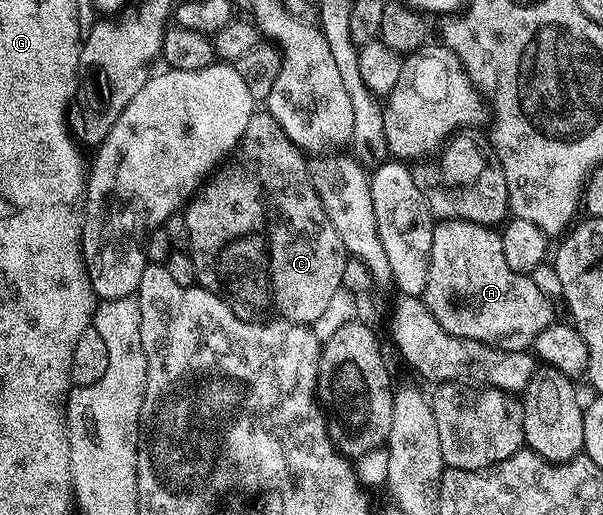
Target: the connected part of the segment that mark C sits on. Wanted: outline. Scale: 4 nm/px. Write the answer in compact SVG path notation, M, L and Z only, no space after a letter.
M254 111L247 119L247 129L239 139L239 143L233 148L232 153L213 170L211 176L202 184L201 188L193 194L191 200L184 206L185 222L187 223L187 235L189 236L188 255L195 263L195 275L197 285L200 288L211 291L216 297L223 300L244 321L259 321L276 315L286 321L296 321L298 325L312 326L323 310L327 308L330 299L343 287L343 267L347 267L349 254L343 247L343 239L339 239L339 231L327 219L327 211L323 211L323 203L313 186L310 162L305 162L306 154L285 134L283 127L275 123L275 119L267 111Z

